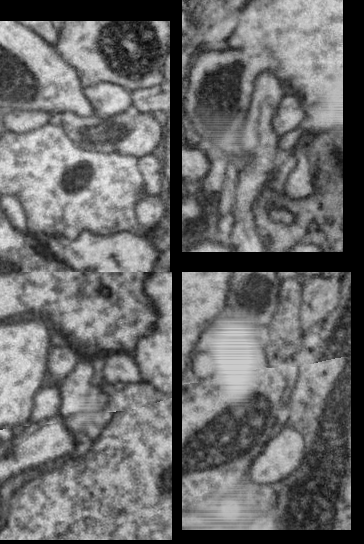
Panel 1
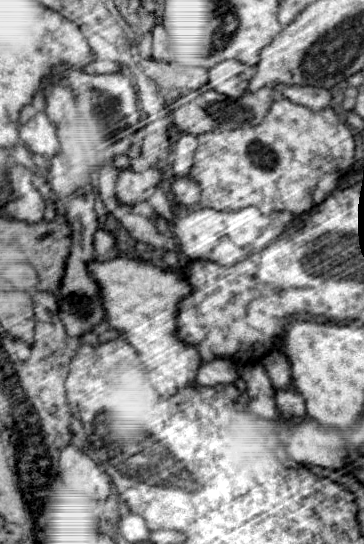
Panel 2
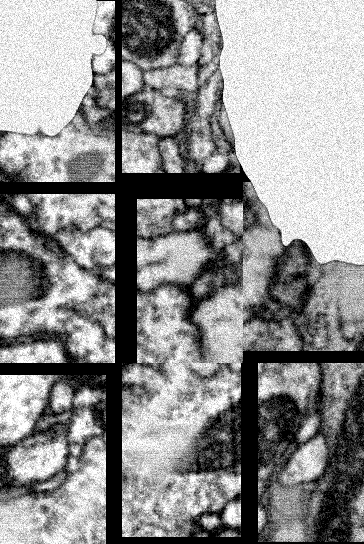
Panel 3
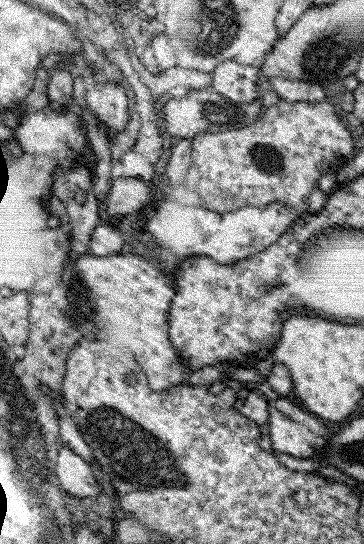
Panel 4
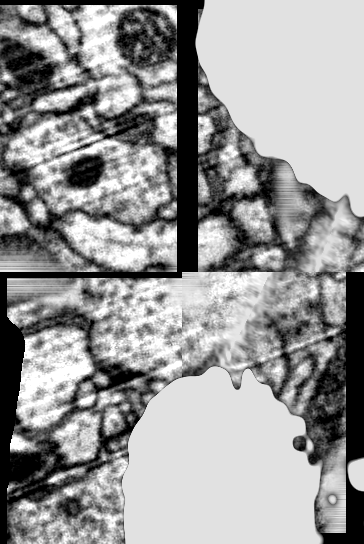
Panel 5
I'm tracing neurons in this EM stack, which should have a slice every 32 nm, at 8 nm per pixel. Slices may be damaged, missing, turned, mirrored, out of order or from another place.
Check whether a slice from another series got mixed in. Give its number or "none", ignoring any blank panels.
none

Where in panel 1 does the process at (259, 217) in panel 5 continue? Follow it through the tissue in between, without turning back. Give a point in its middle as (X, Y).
(188, 162)

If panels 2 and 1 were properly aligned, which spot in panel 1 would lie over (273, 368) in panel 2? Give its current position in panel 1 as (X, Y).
(65, 365)

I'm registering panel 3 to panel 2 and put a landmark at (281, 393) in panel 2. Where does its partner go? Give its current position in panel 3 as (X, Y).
(59, 414)

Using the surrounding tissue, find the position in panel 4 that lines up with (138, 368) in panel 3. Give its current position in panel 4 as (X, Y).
(216, 366)

